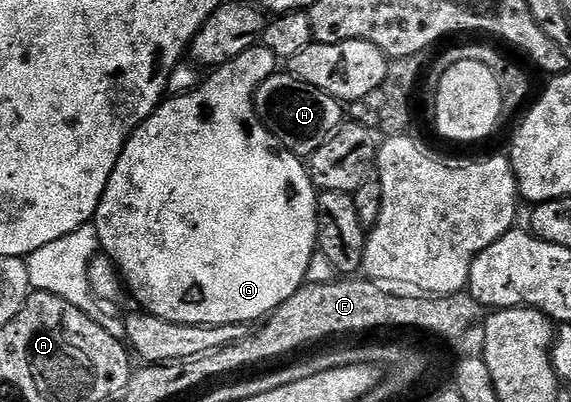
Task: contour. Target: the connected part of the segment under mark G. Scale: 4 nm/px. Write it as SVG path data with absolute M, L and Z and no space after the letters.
M261 43L249 47L249 51L241 51L241 55L237 55L237 59L233 59L229 63L225 63L221 68L214 70L210 74L211 78L204 80L193 90L192 93L186 93L180 97L173 97L164 100L154 113L143 120L137 128L131 132L131 138L125 143L125 147L121 151L121 155L117 159L117 167L113 167L113 171L109 175L109 183L105 187L105 191L99 200L99 206L93 218L93 224L97 235L99 236L100 250L109 259L113 259L113 263L119 269L119 276L123 278L126 288L140 301L142 308L146 312L157 315L161 319L165 319L169 323L181 323L182 325L246 325L248 323L259 323L271 316L276 309L280 309L283 304L291 298L298 289L302 289L308 280L307 272L311 269L311 260L317 257L317 246L319 244L319 199L315 185L311 181L311 177L307 174L306 164L294 153L290 153L284 145L279 144L279 140L274 137L268 129L263 126L261 119L255 110L255 92L257 87L261 87L261 83L265 83L265 79L269 79L280 68L281 61L273 55L273 51L269 51L269 47L265 47Z

